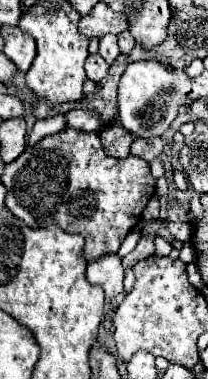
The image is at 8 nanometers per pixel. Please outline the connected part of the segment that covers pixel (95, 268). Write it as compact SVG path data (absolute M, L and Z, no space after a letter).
M117 254L103 256L97 262L87 264L87 280L89 284L101 286L107 300L113 300L123 292L123 266Z

